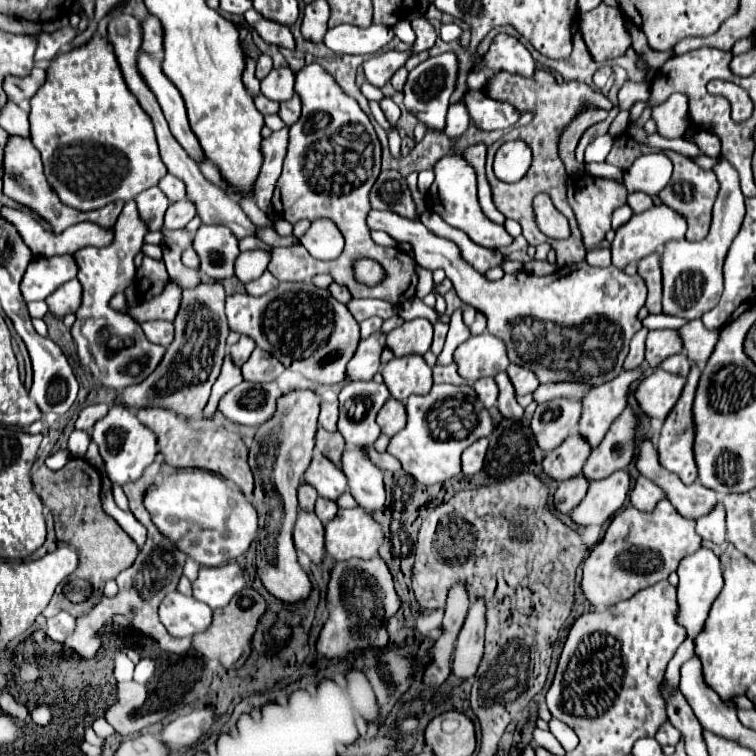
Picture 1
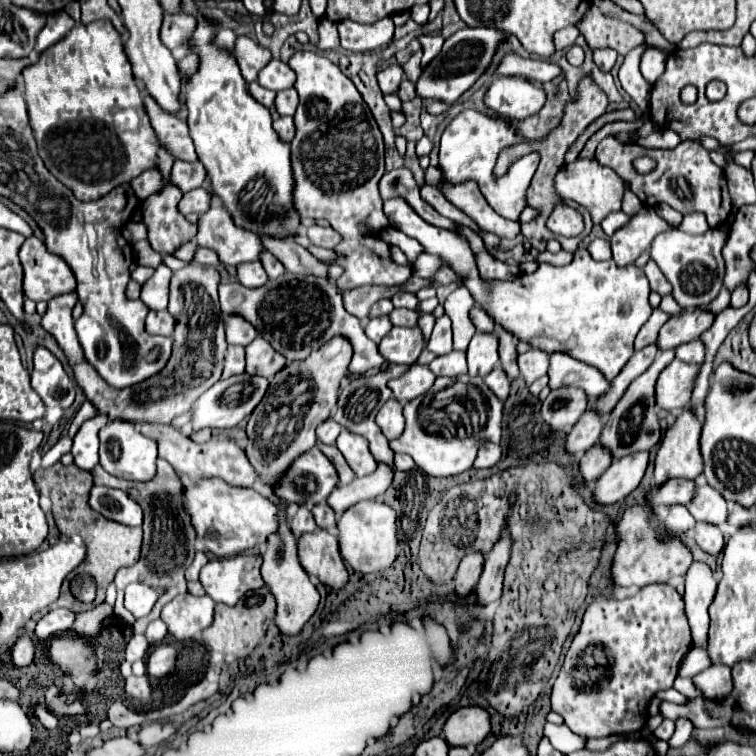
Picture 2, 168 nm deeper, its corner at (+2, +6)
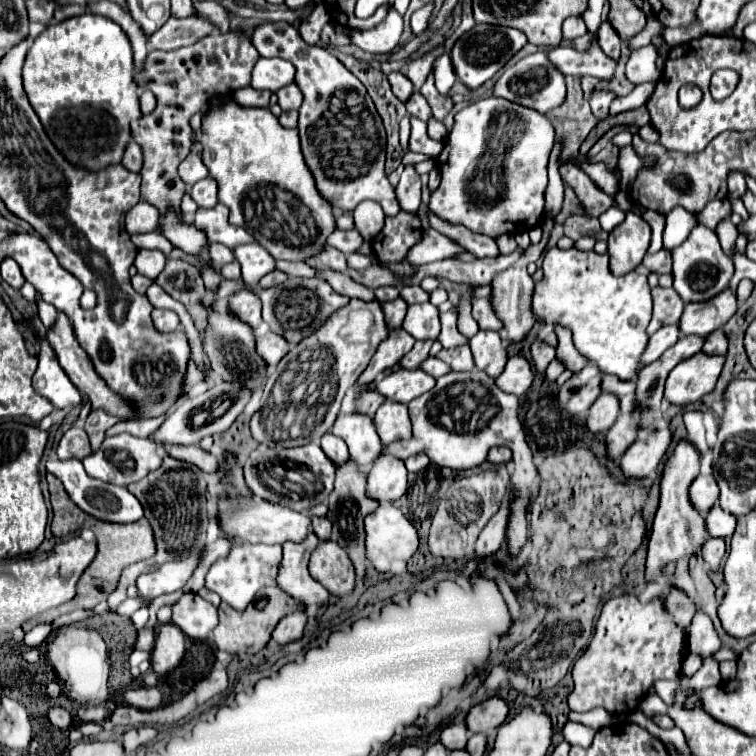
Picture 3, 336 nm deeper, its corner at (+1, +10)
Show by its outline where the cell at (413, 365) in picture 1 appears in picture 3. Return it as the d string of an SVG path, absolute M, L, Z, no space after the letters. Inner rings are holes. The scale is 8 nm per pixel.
M397 368L389 372L385 378L375 382L375 388L385 396L395 402L409 404L413 398L425 394L435 386L435 378L421 372L421 370L405 370Z

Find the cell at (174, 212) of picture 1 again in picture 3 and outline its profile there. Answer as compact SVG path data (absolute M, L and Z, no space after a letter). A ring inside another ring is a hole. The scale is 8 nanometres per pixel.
M205 178L199 180L193 188L191 188L191 198L197 202L197 206L201 208L211 208L217 204L217 184L213 178Z

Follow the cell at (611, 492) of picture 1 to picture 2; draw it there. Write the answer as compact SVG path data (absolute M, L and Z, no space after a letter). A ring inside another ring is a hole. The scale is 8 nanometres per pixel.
M634 452L614 460L594 486L594 500L598 504L622 502L642 482L648 462L650 452Z

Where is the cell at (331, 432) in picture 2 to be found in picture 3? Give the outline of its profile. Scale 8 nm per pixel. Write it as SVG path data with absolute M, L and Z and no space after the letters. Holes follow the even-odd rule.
M327 432L321 438L321 448L327 452L327 456L331 456L331 460L335 460L335 464L341 464L341 462L345 462L349 458L345 442L339 436L333 436L331 432Z

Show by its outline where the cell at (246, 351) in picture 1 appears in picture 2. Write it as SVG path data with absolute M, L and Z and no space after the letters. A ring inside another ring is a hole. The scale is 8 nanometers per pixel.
M226 316L226 342L234 346L248 346L256 338L256 328L248 322L242 320L242 316Z

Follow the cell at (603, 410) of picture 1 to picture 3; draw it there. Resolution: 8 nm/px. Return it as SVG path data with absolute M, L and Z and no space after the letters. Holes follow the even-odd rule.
M677 324L659 328L659 330L649 338L647 350L645 350L643 356L641 356L641 364L647 366L647 364L655 362L655 360L657 360L667 348L671 348L679 338L681 338L681 336L679 336L679 328L677 328Z

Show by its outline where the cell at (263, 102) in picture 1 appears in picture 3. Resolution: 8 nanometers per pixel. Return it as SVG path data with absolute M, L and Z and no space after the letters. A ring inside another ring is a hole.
M251 86L247 88L239 88L233 92L233 98L237 104L241 106L259 106L259 108L267 108L269 106L269 98L271 98L271 92L269 90L255 90Z

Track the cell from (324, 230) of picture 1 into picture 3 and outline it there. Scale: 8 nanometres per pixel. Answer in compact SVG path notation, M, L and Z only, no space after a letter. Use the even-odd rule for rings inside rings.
M355 228L353 230L345 230L345 232L343 230L335 230L335 232L329 234L327 244L337 248L337 250L341 250L341 252L345 252L345 254L353 254L363 244L363 238Z

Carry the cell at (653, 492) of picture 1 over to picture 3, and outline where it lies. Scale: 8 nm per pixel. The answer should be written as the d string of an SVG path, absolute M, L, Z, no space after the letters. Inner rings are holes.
M711 450L701 459L701 463L704 461L709 464L706 467L704 465L704 468L700 465L699 476L689 486L689 502L699 514L707 512L707 508L711 508L711 504L715 504L715 500L719 496L719 488L713 478L713 461L709 456L713 456Z

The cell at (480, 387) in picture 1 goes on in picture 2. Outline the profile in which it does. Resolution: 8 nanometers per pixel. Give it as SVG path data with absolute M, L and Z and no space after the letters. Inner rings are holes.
M496 366L486 378L484 378L484 382L488 384L488 388L500 398L500 400L506 400L508 398L508 394L510 394L510 378L506 376L506 372L500 368L500 366Z

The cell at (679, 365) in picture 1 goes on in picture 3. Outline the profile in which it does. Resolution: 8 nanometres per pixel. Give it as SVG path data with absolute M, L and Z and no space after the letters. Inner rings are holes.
M715 330L705 338L705 344L701 348L701 352L709 354L709 356L719 356L727 352L727 338L723 334L723 330Z

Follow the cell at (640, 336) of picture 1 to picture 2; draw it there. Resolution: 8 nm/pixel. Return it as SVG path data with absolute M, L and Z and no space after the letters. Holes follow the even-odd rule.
M656 308L656 310L652 312L650 320L640 328L640 332L638 332L638 336L636 336L636 342L634 342L634 348L636 348L636 350L642 350L644 346L654 344L656 338L658 338L658 332L660 332L660 328L662 328L662 324L664 324L668 318L670 318L668 312Z

